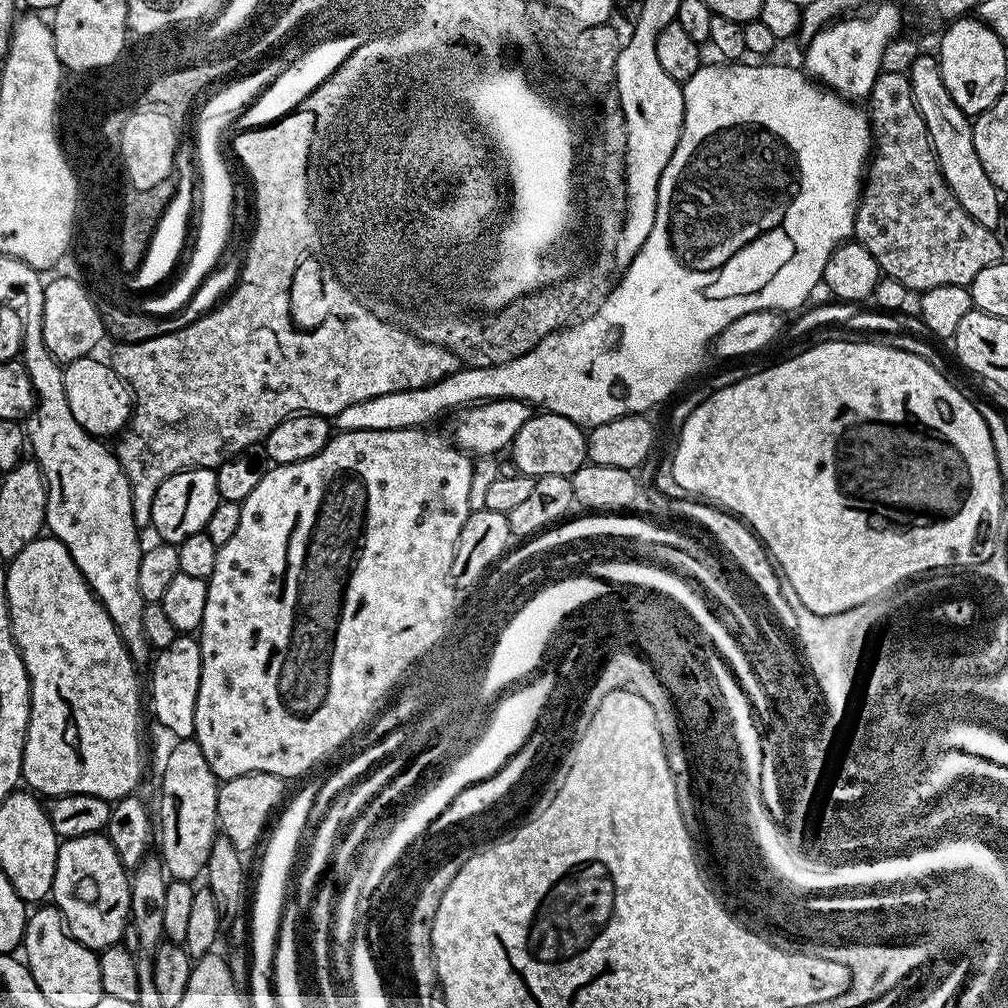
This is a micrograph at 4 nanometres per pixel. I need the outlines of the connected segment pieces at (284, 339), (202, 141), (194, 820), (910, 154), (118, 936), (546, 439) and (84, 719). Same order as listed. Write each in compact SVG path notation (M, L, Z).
M296 111L283 116L274 124L237 131L237 136L232 140L232 148L236 151L237 158L244 163L244 168L248 171L249 178L252 179L252 188L256 191L257 224L252 228L252 241L248 244L248 253L242 256L240 279L237 280L235 288L215 308L210 309L205 316L199 316L194 322L177 327L174 332L149 335L147 340L137 344L117 343L116 349L112 352L112 357L110 357L112 368L127 382L134 397L132 418L128 421L127 428L119 433L118 439L115 441L117 444L114 444L114 451L120 459L120 465L124 468L124 473L128 476L132 487L134 518L136 527L141 530L147 529L151 525L152 503L158 486L162 486L162 482L166 482L166 478L170 478L174 473L182 472L185 468L215 470L218 465L226 462L234 454L259 445L264 437L270 434L270 430L274 430L274 426L278 426L280 421L285 420L287 416L308 413L313 416L335 418L342 410L346 410L346 406L354 406L354 402L366 402L378 398L382 394L394 394L402 390L421 388L427 384L438 382L444 376L454 374L456 369L461 367L460 359L450 349L424 343L418 337L409 335L402 328L393 327L386 321L378 319L374 313L368 312L351 296L340 296L340 300L324 300L324 304L336 304L336 308L332 308L332 312L340 312L340 316L332 316L332 320L328 320L328 324L320 324L320 300L304 300L304 288L312 288L312 284L304 284L304 280L308 280L308 276L312 276L313 273L300 272L300 276L296 276L296 284L292 284L292 268L296 268L296 264L300 264L301 268L304 268L305 265L305 262L302 262L299 257L300 250L296 250L294 232L300 232L300 228L296 228L300 224L300 214L296 216L296 212L298 212L298 200L302 198L302 191L299 188L304 184L304 159L305 149L308 145L308 132L311 132L311 121L307 115L299 115Z
M229 117L218 118L200 118L198 126L198 166L200 168L200 184L198 180L198 228L194 230L194 236L196 232L196 240L194 242L194 250L190 254L190 258L180 276L175 282L174 286L159 300L157 310L162 314L170 314L178 309L182 308L192 296L194 290L200 288L200 284L205 278L212 272L212 270L219 264L223 257L223 250L228 242L228 236L232 228L232 206L234 204L234 182L232 176L228 170L228 166L222 156L220 150L220 140L222 134L230 123Z
M180 738L168 752L164 760L164 773L160 776L160 816L158 812L159 855L164 862L164 871L174 880L195 881L195 876L205 871L210 858L210 846L218 834L216 811L218 810L218 790L220 784L210 770L210 762L202 754L202 746L194 738Z
M881 71L871 94L866 97L868 123L872 126L874 151L870 156L870 167L866 172L866 183L860 193L860 205L856 208L855 243L866 246L874 254L881 273L919 294L934 286L968 286L986 266L1001 263L1004 248L997 233L982 226L958 206L958 198L946 186L936 161L936 155L926 130L922 114L914 102L912 87L907 75L901 72Z
M107 835L74 836L61 843L50 900L60 909L64 923L68 925L68 931L79 944L84 944L93 950L103 950L125 939L124 928L126 932L130 924L130 872L119 860Z
M543 410L529 415L528 420L512 439L510 453L516 463L515 471L521 476L549 476L558 474L571 478L588 460L588 437L581 425L570 418Z
M51 534L41 535L39 540L30 542L22 554L18 554L7 565L8 577L2 580L2 586L8 595L8 617L12 623L12 637L16 649L28 671L28 733L24 739L24 757L22 758L22 780L31 791L44 798L53 796L69 796L70 794L94 794L109 802L133 795L137 791L140 779L144 776L144 752L140 749L140 676L136 673L137 661L128 653L122 642L120 631L114 626L110 614L100 605L100 599L92 592L92 587L85 582L84 575L78 570L74 558L70 558L70 550Z

